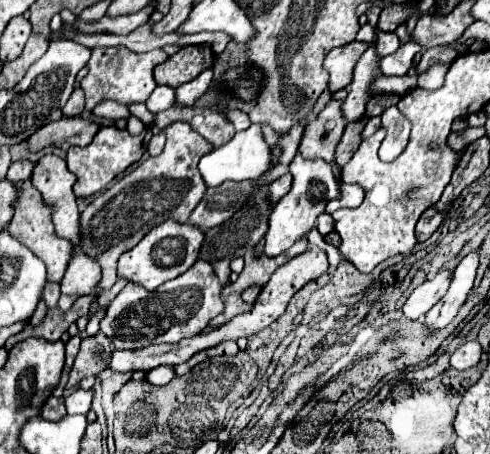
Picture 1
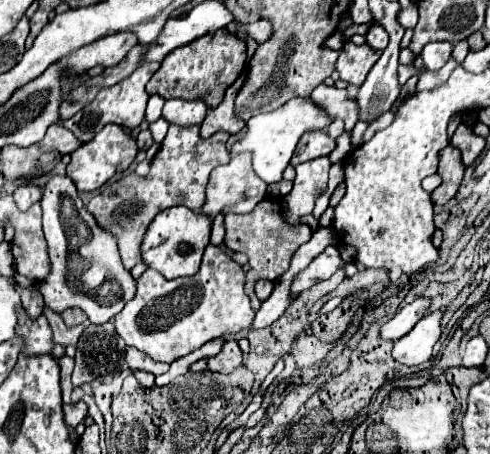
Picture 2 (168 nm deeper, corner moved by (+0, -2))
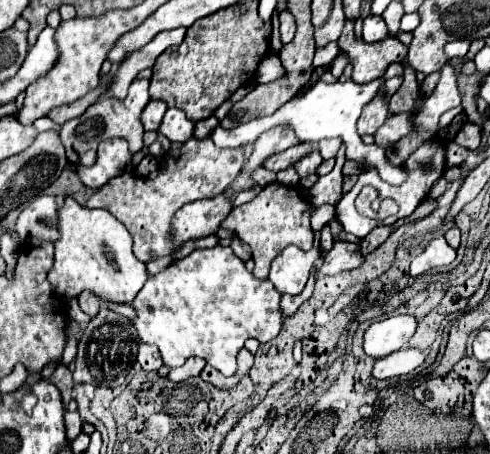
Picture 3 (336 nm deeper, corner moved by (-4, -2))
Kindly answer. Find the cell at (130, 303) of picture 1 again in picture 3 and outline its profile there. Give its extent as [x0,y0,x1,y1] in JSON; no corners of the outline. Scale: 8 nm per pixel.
[133,246,283,376]

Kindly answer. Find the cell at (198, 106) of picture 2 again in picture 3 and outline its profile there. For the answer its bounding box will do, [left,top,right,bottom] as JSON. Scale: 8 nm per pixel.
[157,108,193,142]

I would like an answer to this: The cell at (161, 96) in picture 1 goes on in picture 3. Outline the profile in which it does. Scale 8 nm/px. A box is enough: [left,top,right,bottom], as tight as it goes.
[141,100,167,130]

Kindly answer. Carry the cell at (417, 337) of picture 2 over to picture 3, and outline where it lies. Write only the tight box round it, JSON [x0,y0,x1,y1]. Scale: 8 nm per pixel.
[371,348,425,380]

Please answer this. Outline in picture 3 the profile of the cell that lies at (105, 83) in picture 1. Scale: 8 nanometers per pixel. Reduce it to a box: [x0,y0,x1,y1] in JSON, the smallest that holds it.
[61,78,151,166]

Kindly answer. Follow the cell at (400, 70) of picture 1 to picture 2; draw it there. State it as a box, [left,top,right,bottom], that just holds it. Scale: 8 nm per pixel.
[421,42,453,70]

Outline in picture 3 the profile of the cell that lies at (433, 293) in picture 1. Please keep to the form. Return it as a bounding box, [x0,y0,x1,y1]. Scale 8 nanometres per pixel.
[363,316,417,358]

